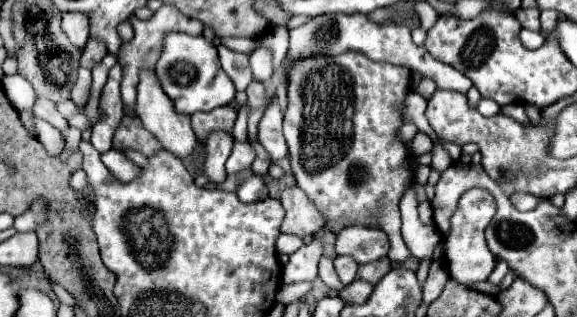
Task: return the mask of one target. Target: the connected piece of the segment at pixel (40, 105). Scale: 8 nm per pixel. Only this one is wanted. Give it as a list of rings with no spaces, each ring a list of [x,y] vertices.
[[[37,98],[35,100],[35,108],[33,108],[35,116],[37,118],[43,118],[47,120],[49,124],[53,124],[55,128],[59,128],[61,132],[65,132],[69,126],[67,126],[67,120],[53,108],[53,102],[49,102],[47,98]]]

